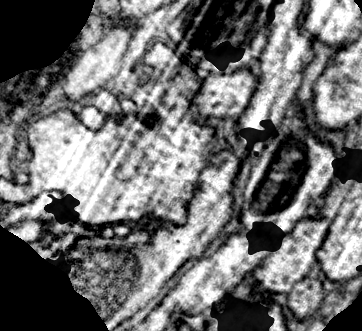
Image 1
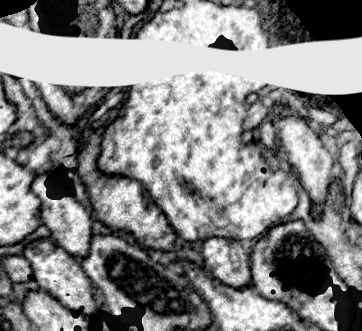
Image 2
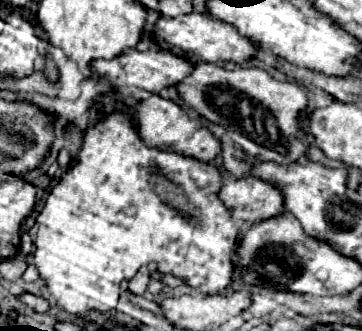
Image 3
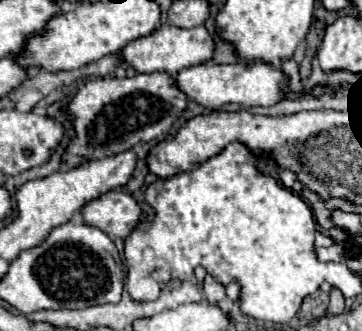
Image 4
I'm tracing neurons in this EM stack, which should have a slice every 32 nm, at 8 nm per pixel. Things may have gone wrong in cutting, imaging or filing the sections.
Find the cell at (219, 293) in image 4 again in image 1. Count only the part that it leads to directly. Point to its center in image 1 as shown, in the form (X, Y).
(107, 104)

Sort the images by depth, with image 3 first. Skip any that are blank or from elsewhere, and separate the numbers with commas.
3, 2, 4, 1

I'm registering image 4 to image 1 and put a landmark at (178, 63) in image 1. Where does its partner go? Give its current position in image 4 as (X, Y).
(134, 270)

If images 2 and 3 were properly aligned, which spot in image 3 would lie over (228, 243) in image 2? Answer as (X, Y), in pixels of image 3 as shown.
(229, 208)

